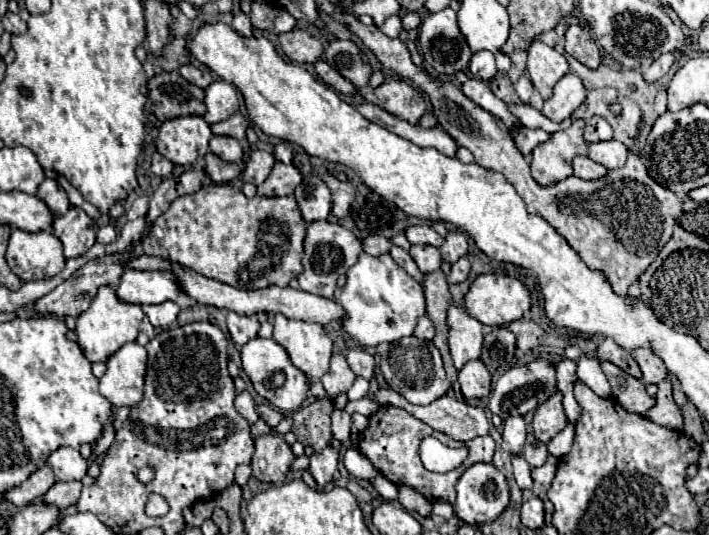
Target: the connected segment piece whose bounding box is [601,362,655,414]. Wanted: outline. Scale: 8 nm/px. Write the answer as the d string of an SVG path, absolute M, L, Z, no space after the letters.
M601 362L601 368L613 388L613 398L627 410L633 414L645 414L653 404L655 398L651 398L645 392L645 384L633 376L629 376L627 372L623 372L619 366L611 364L611 362Z

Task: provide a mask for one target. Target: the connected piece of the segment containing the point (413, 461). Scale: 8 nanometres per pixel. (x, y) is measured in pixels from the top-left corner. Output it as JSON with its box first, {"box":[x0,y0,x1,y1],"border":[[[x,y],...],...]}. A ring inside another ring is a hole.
{"box":[359,406,495,504],"border":[[[381,406],[373,416],[369,416],[369,426],[367,430],[361,434],[359,438],[359,452],[369,458],[369,462],[389,480],[393,482],[395,486],[411,486],[413,490],[417,490],[419,494],[423,494],[429,502],[437,502],[437,500],[443,500],[443,502],[449,502],[453,504],[455,502],[455,482],[459,480],[459,476],[473,464],[477,462],[491,462],[493,458],[493,452],[495,452],[495,440],[489,436],[489,442],[487,438],[475,438],[475,440],[469,440],[465,444],[461,442],[455,442],[451,440],[449,436],[441,434],[441,432],[435,432],[431,426],[419,422],[417,418],[413,418],[411,414],[407,414],[405,410],[399,410],[395,406]],[[427,436],[435,436],[439,442],[447,444],[449,448],[461,448],[461,446],[467,446],[469,448],[469,456],[467,460],[457,466],[455,470],[451,472],[445,472],[445,474],[437,474],[437,472],[429,472],[425,470],[425,466],[421,464],[421,458],[419,458],[419,444],[423,438]]]}

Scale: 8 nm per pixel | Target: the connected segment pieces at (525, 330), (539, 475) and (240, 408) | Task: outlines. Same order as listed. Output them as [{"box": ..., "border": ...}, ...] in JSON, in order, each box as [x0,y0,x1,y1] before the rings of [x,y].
[{"box":[507,320,545,352],"border":[[[515,320],[515,322],[511,322],[507,328],[515,334],[517,346],[519,346],[523,352],[529,350],[529,348],[539,346],[541,340],[543,340],[543,336],[545,336],[545,332],[543,332],[535,322],[531,322],[531,320]]]},{"box":[531,456,559,514],"border":[[[549,456],[543,466],[531,468],[531,478],[533,478],[531,492],[543,500],[547,514],[553,514],[553,504],[551,504],[551,500],[547,498],[547,490],[551,488],[551,482],[553,482],[553,478],[555,478],[557,462],[559,462],[559,460],[557,460],[555,456]]]},{"box":[235,390,259,424],"border":[[[247,390],[241,392],[241,394],[235,398],[235,408],[237,408],[237,412],[239,412],[249,424],[255,424],[255,422],[259,420],[259,416],[257,416],[257,412],[255,412],[255,402],[253,402],[253,398],[249,396]]]}]

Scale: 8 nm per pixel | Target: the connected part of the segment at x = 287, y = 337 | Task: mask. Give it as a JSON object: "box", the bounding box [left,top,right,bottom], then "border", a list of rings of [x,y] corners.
{"box":[273,314,333,384],"border":[[[283,314],[275,316],[273,340],[281,344],[295,368],[313,384],[329,370],[333,342],[321,324],[291,320]]]}

